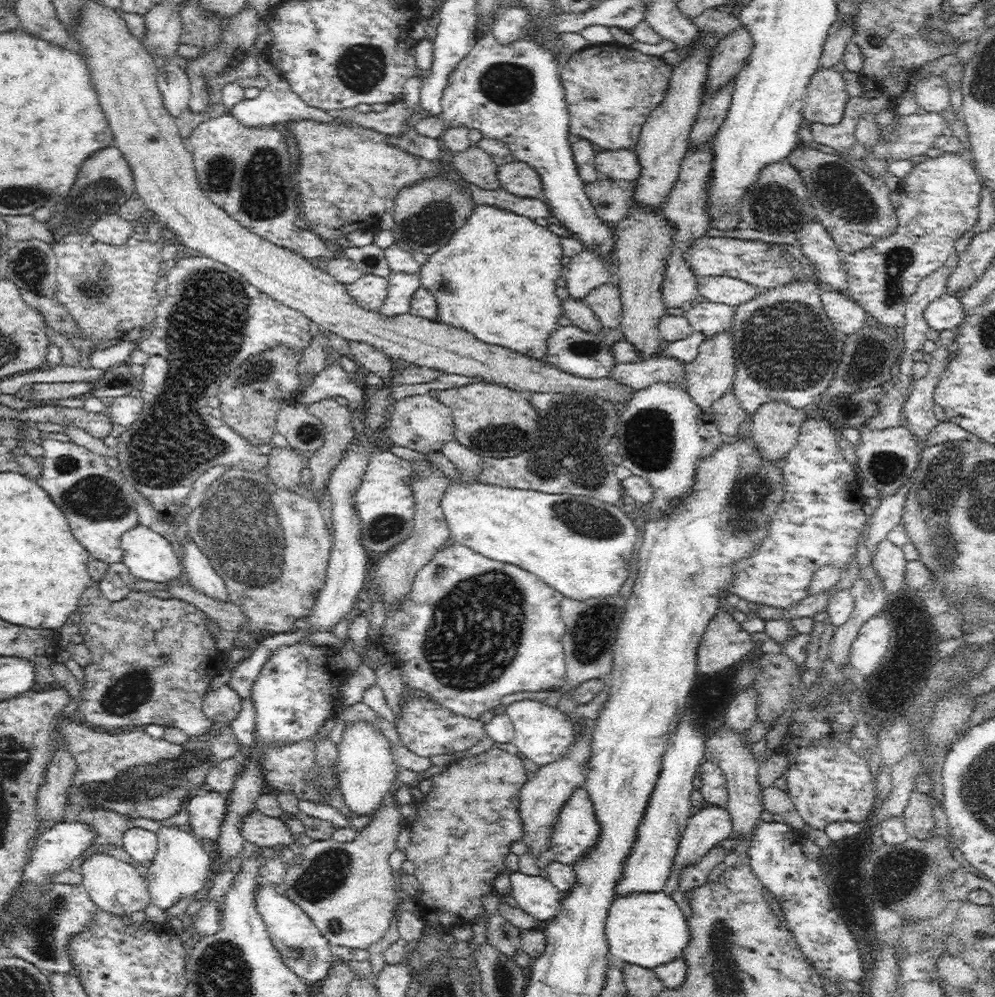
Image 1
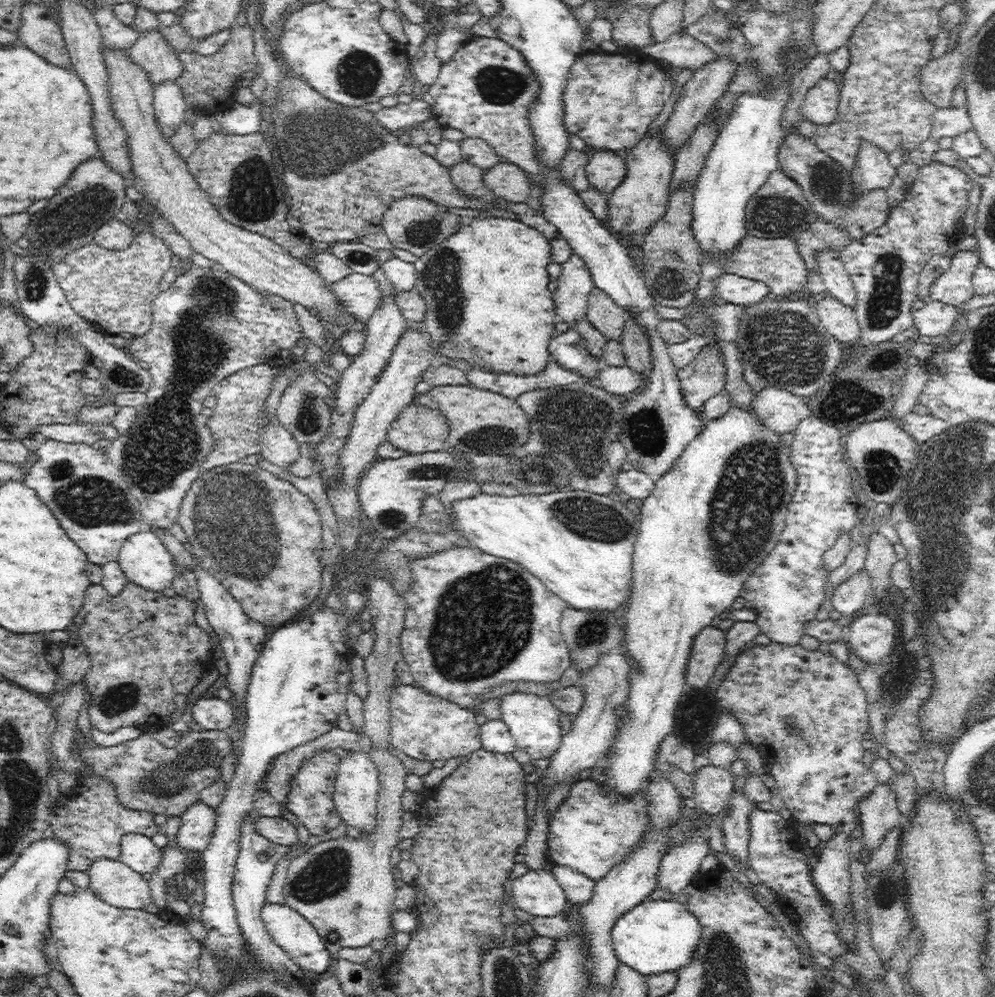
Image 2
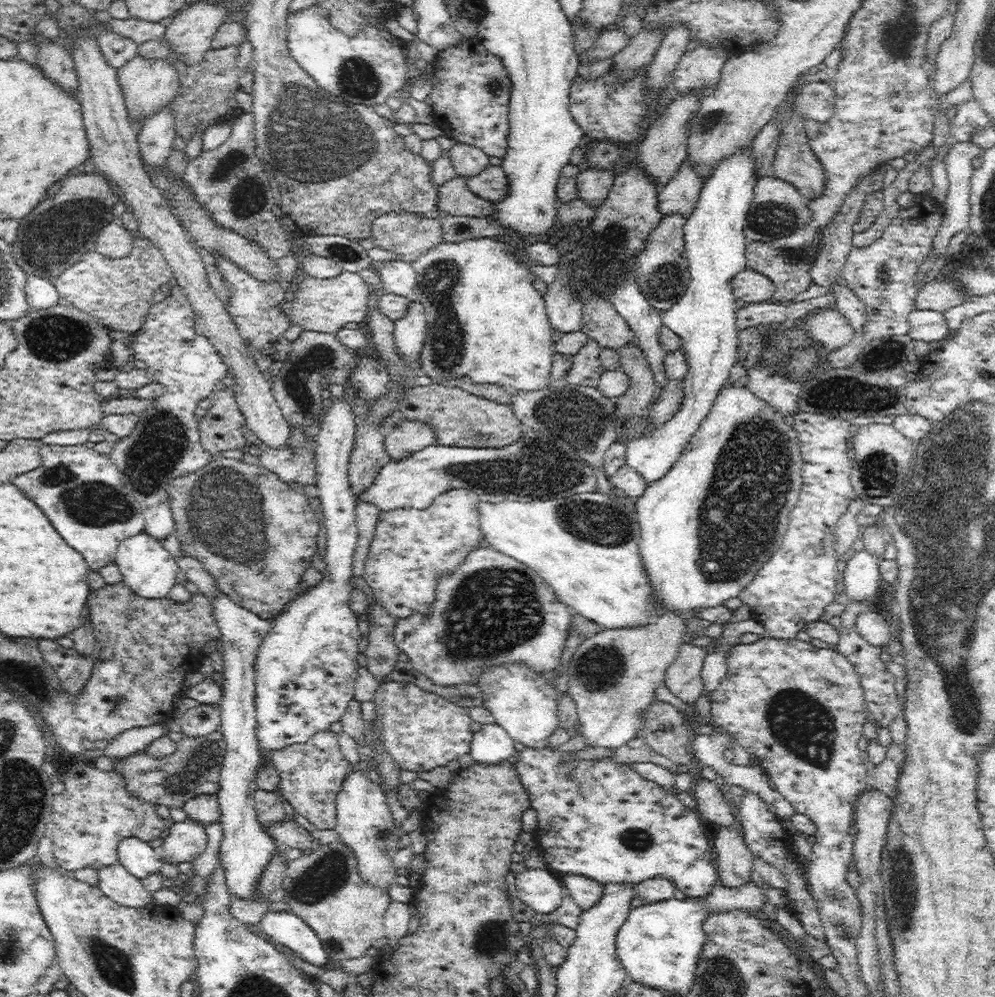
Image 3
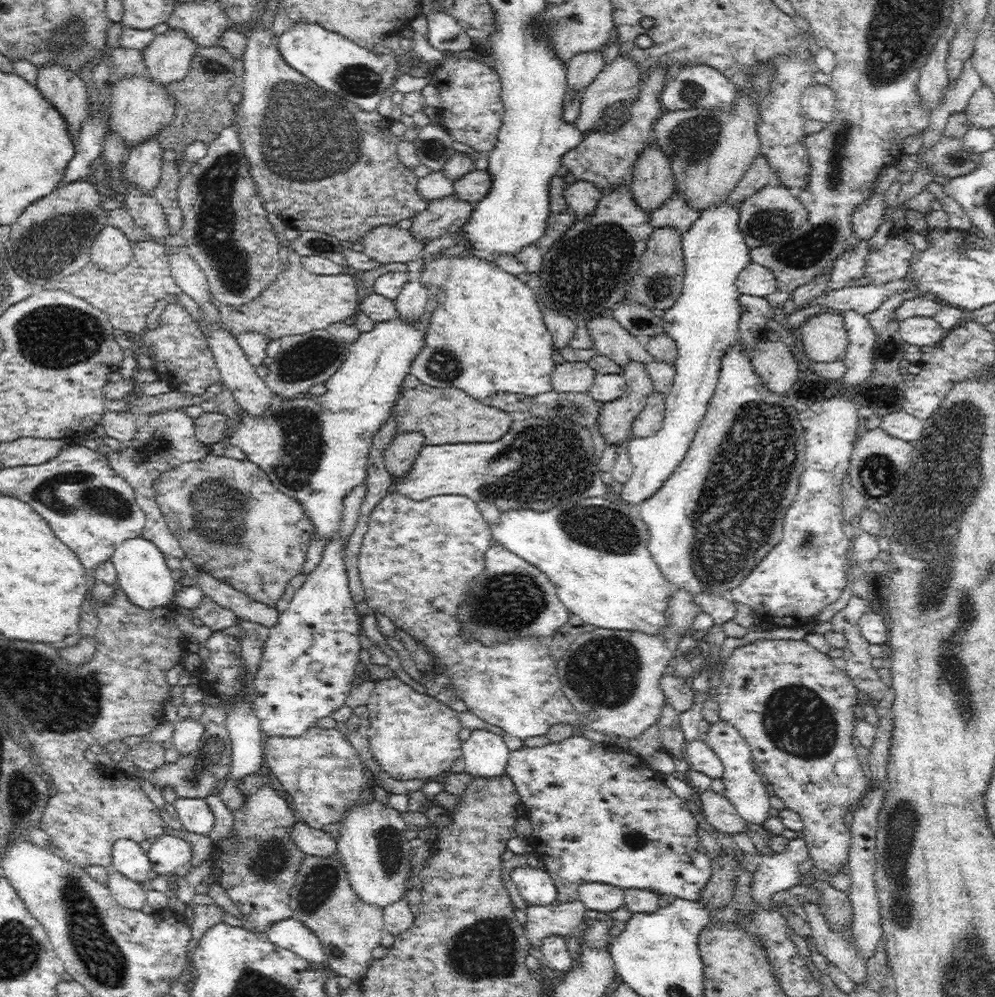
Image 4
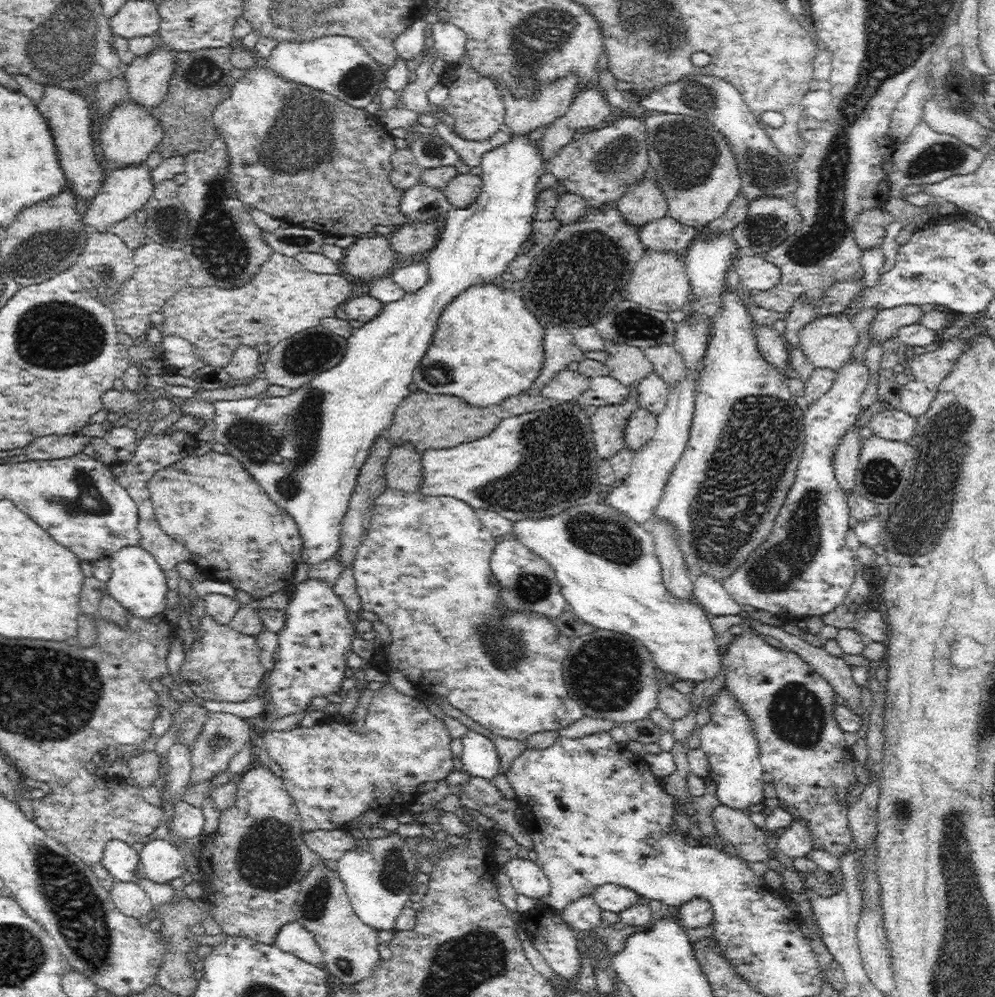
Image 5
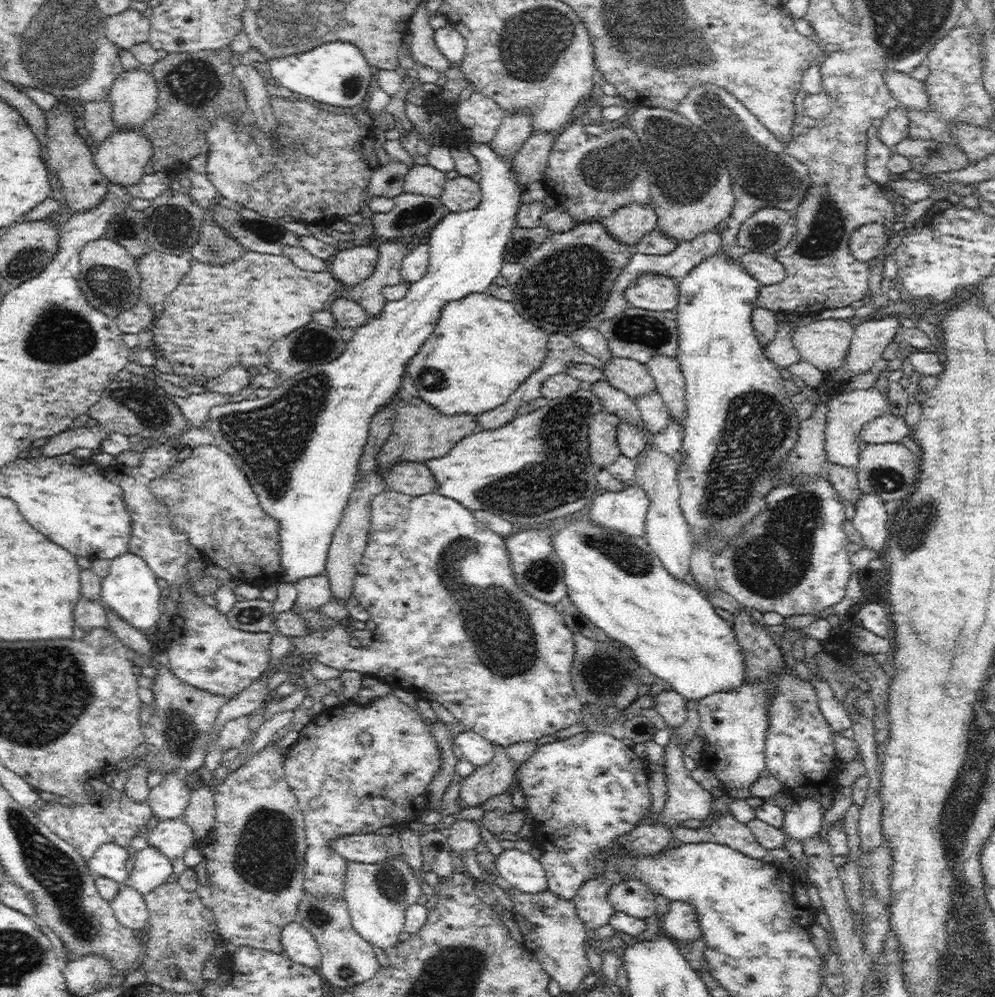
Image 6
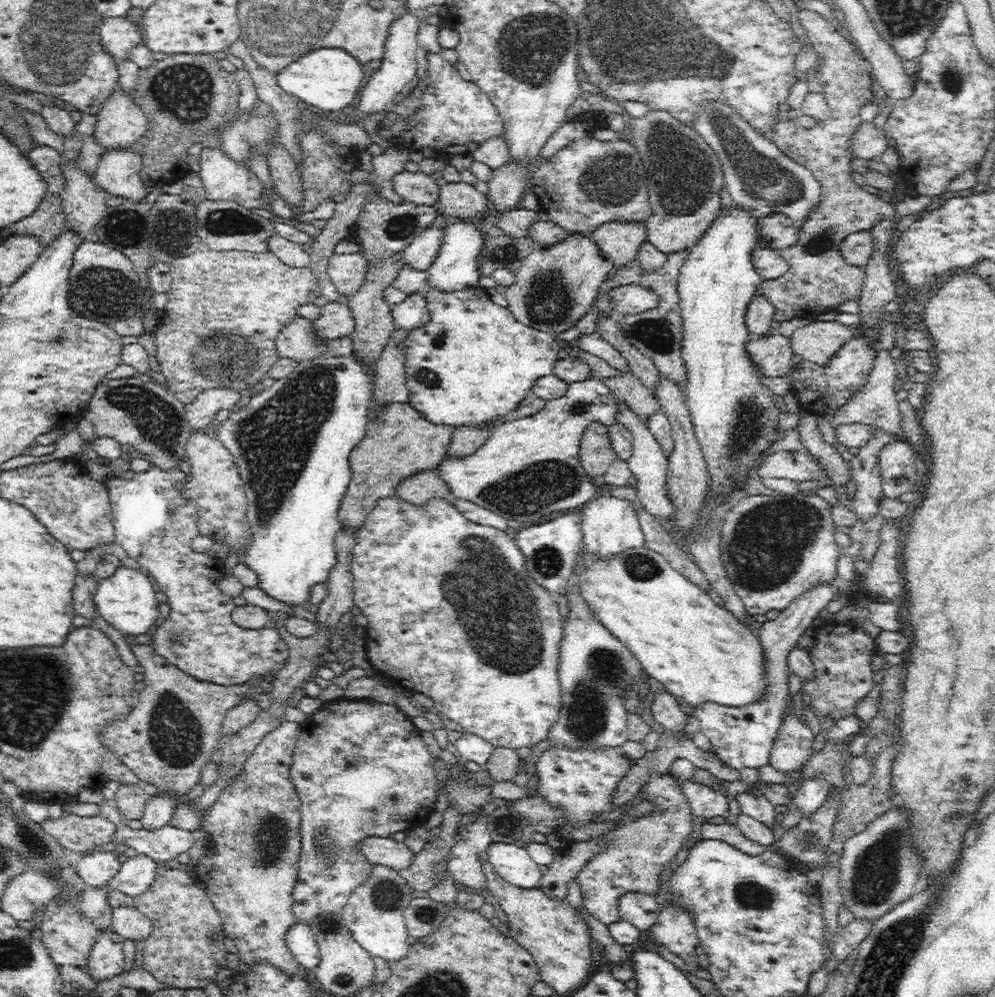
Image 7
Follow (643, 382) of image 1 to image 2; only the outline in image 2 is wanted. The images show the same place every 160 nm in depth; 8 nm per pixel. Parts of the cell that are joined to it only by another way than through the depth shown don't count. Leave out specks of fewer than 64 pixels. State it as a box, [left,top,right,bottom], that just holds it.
[598,365,642,395]

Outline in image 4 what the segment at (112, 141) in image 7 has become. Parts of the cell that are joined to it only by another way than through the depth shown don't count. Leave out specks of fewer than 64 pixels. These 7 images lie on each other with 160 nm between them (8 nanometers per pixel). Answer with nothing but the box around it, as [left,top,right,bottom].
[142,29,199,88]

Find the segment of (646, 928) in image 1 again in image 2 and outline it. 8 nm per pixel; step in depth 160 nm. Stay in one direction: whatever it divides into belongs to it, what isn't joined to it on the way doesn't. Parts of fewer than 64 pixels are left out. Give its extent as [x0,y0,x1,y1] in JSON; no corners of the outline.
[612,898,701,976]

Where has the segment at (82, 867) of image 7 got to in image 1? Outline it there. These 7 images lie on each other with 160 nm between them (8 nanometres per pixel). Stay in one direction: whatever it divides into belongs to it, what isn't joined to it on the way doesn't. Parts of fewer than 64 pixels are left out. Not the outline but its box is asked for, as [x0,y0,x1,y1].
[122,826,157,865]

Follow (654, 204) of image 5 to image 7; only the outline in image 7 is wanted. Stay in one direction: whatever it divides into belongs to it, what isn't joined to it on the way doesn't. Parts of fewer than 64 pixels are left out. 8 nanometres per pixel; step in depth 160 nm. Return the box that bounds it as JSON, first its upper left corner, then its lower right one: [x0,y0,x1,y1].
[589,221,646,277]

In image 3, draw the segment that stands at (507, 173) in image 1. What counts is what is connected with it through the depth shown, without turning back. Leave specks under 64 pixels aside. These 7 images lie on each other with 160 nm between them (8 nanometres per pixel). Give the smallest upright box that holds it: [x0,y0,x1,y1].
[466,164,508,203]

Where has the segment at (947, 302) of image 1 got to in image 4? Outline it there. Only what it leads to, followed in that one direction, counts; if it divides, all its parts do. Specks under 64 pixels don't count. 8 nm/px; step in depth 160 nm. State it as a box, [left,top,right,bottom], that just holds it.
[898,317,947,347]

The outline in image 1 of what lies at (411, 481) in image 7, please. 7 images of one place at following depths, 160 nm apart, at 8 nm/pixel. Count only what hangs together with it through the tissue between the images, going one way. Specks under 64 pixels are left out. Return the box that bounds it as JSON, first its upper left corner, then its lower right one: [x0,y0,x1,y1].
[385,393,455,453]

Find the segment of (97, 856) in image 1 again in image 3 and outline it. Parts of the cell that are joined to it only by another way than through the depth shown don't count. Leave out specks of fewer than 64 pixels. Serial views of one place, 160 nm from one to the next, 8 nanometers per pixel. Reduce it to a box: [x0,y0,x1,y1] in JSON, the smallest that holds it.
[97,862,149,908]

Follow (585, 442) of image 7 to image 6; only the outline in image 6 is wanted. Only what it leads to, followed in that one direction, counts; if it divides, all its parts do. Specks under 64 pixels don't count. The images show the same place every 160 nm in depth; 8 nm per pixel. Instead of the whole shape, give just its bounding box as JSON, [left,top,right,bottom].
[588,409,622,470]

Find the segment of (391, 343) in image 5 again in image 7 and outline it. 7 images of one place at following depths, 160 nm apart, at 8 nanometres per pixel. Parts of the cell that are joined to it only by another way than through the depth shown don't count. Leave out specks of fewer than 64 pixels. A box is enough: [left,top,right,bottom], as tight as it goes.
[214,223,486,606]

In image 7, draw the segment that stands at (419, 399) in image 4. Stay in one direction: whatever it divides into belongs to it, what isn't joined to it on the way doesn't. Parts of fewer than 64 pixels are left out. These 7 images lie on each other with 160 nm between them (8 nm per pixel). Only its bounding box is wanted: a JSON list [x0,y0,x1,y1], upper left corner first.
[338,398,454,530]

